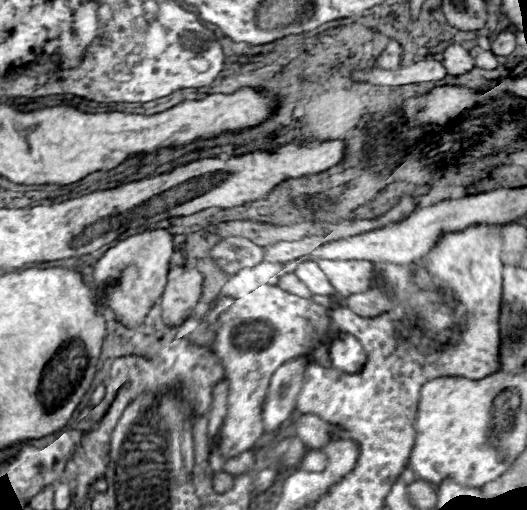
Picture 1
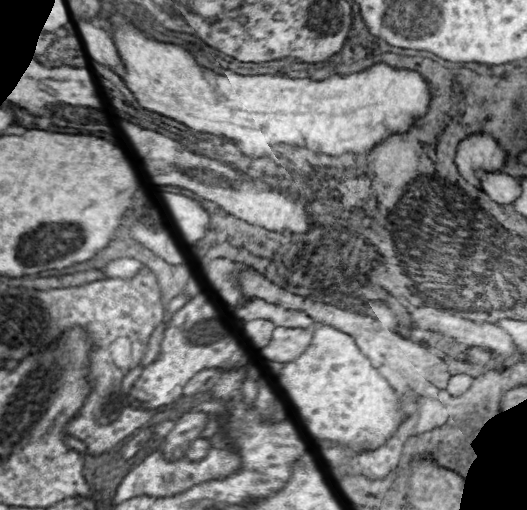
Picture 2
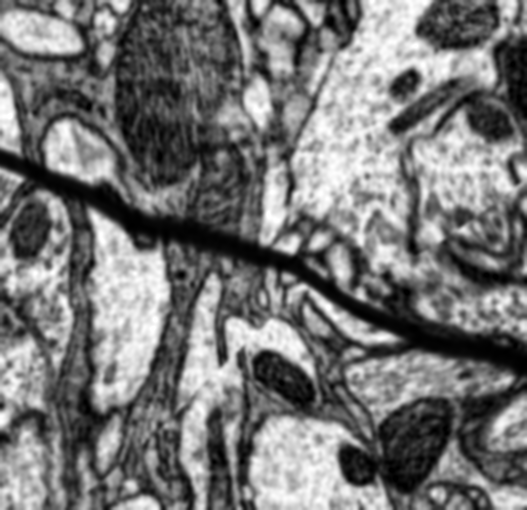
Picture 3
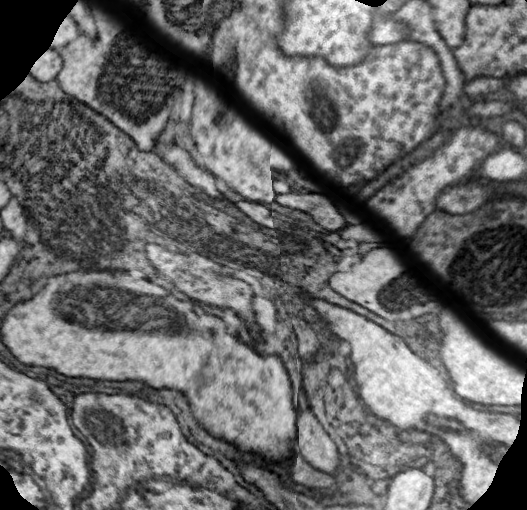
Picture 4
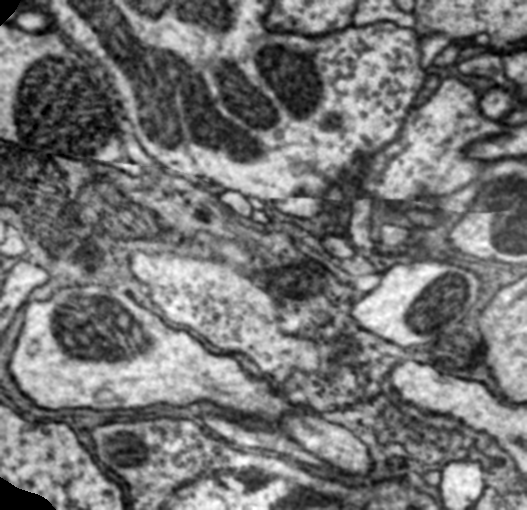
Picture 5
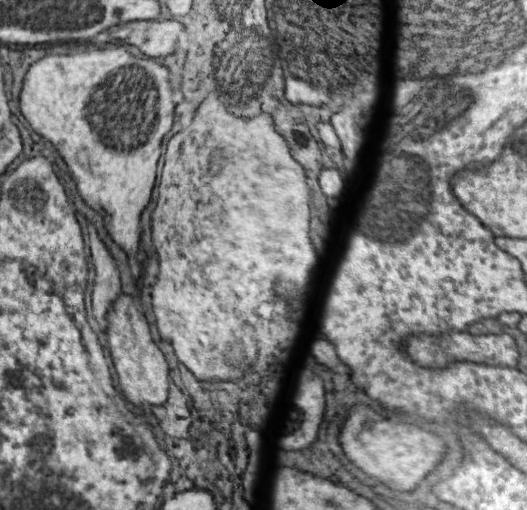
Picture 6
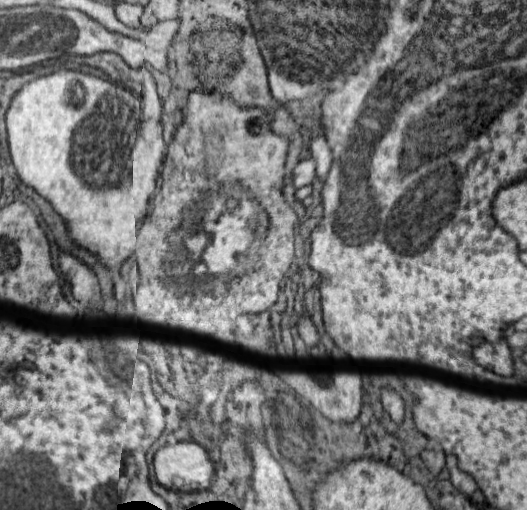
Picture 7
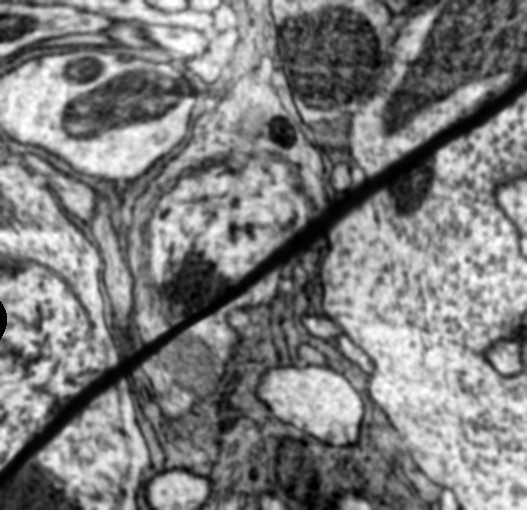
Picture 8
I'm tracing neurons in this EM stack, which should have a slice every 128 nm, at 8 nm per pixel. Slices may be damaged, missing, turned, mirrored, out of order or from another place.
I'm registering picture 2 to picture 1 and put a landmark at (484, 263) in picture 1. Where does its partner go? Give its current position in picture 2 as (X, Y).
(418, 391)

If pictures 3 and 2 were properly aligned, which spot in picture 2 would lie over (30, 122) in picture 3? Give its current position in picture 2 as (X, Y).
(459, 68)

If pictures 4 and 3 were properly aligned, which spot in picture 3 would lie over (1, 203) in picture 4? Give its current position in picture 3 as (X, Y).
(124, 7)

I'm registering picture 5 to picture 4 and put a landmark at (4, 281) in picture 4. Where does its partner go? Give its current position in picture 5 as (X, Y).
(17, 317)

